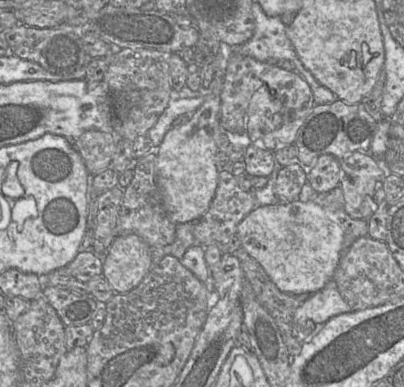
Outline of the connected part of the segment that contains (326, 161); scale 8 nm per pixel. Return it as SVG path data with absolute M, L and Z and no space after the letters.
M323 154L307 169L307 182L318 193L327 193L339 185L340 160L331 154Z

